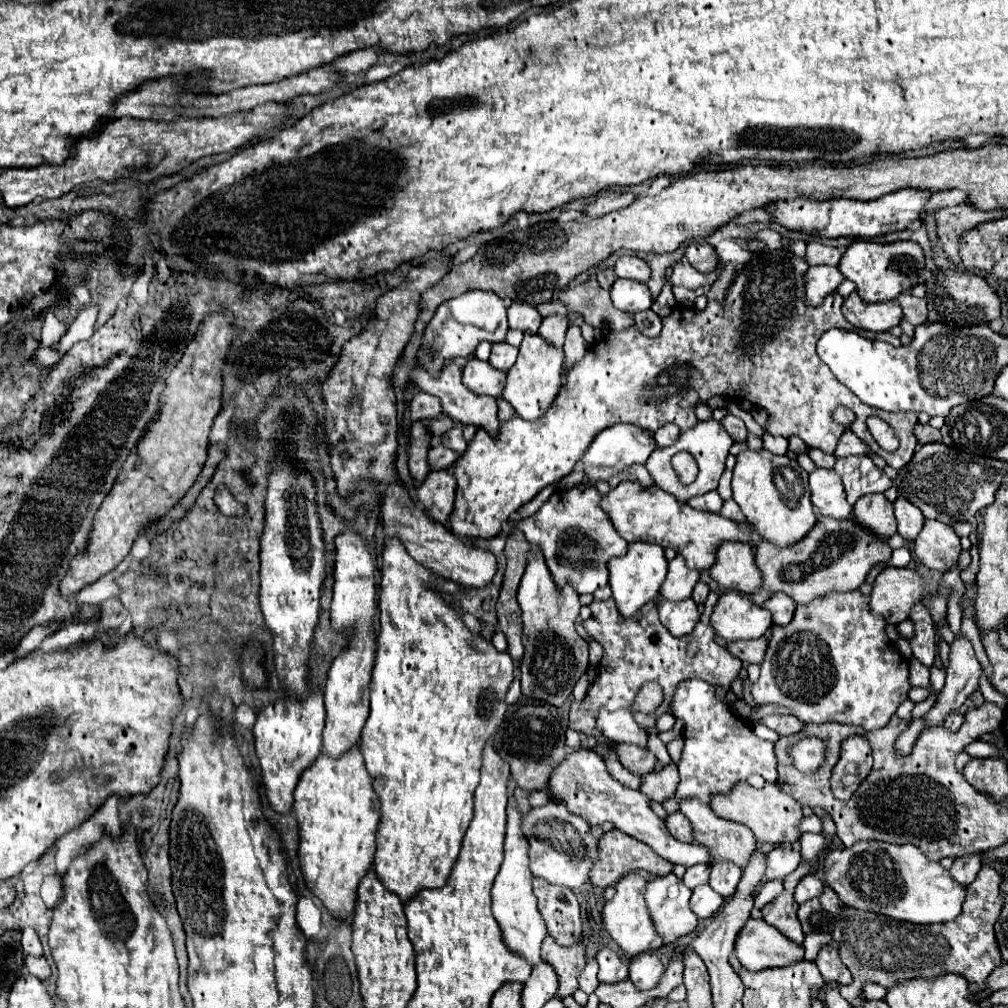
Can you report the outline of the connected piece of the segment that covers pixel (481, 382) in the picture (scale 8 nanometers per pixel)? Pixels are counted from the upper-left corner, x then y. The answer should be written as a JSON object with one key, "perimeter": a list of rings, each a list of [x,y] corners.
{"perimeter":[[[470,357],[466,367],[464,367],[462,381],[476,395],[500,397],[500,393],[506,387],[506,373],[494,369],[490,363],[484,363],[476,357]]]}

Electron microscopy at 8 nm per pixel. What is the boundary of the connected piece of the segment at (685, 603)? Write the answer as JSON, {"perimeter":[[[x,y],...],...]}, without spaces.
{"perimeter":[[[660,597],[658,599],[658,613],[660,613],[662,625],[674,637],[688,635],[696,627],[696,623],[700,621],[700,611],[696,609],[694,599],[666,601],[664,597]]]}

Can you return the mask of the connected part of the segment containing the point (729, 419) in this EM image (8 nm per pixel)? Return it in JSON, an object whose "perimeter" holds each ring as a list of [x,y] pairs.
{"perimeter":[[[726,415],[724,419],[722,419],[722,425],[724,425],[724,429],[728,431],[728,435],[738,443],[738,441],[746,441],[746,425],[744,425],[744,421],[742,419],[738,419],[738,417],[734,417],[734,415]]]}

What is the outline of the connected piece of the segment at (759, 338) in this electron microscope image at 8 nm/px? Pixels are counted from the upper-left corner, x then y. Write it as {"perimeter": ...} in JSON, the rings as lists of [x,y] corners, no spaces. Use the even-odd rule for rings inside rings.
{"perimeter":[[[772,249],[754,255],[736,275],[734,283],[726,289],[724,301],[708,301],[704,311],[688,309],[682,313],[682,309],[672,309],[670,315],[662,317],[662,333],[656,339],[644,337],[634,325],[624,331],[612,331],[604,341],[598,341],[588,347],[582,361],[574,363],[570,369],[566,369],[566,379],[556,395],[552,407],[534,421],[526,421],[518,415],[510,417],[508,421],[502,421],[500,433],[492,437],[486,429],[478,429],[474,439],[468,443],[466,453],[454,463],[454,477],[458,481],[456,487],[456,503],[454,511],[450,515],[452,531],[460,537],[494,537],[500,533],[502,523],[518,511],[524,503],[534,499],[544,487],[558,483],[562,477],[566,477],[574,463],[582,457],[582,453],[588,449],[592,439],[606,427],[612,427],[616,423],[634,423],[646,431],[656,431],[658,427],[666,423],[674,423],[680,427],[680,431],[688,431],[698,423],[696,417],[696,405],[690,409],[684,409],[680,401],[688,395],[688,391],[698,393],[698,405],[704,405],[714,395],[732,397],[736,401],[750,401],[752,405],[764,407],[770,413],[770,421],[766,425],[766,431],[772,435],[792,437],[798,435],[808,447],[816,447],[824,453],[834,453],[840,435],[850,429],[856,433],[862,441],[870,445],[870,449],[880,455],[888,465],[894,469],[904,467],[916,449],[916,437],[914,437],[914,425],[918,423],[916,413],[886,413],[882,409],[874,409],[870,405],[862,405],[854,393],[850,393],[832,373],[830,369],[818,359],[816,355],[816,343],[820,335],[828,329],[848,329],[848,321],[842,313],[844,299],[834,291],[830,293],[818,307],[806,305],[804,297],[804,273],[808,269],[808,263],[804,257],[794,255],[790,249]],[[848,407],[854,411],[856,419],[850,427],[844,427],[832,419],[834,409]],[[868,417],[880,417],[884,419],[900,439],[898,451],[884,451],[876,439],[870,435],[866,427]]]}

